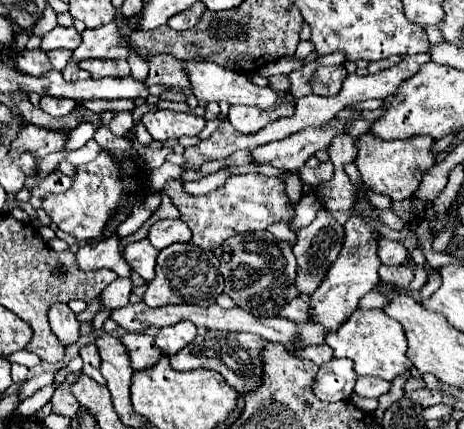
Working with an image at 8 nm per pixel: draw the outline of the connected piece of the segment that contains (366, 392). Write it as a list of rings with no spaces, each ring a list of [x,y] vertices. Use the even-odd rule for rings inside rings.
[[[358,377],[354,391],[360,397],[380,397],[380,395],[388,393],[390,387],[392,387],[392,383],[378,379],[378,377]]]

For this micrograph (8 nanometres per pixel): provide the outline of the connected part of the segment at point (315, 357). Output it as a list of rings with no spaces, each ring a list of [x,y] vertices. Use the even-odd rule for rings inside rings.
[[[318,345],[318,347],[304,347],[304,349],[296,349],[294,351],[296,357],[300,359],[308,359],[314,365],[322,365],[326,361],[332,359],[332,349],[328,349],[328,345]]]

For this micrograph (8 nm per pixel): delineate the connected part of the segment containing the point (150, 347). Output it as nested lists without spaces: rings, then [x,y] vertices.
[[[124,333],[122,341],[124,341],[126,349],[128,349],[130,363],[132,363],[134,371],[148,369],[148,367],[156,365],[156,361],[162,355],[162,351],[156,347],[152,335],[146,335],[146,333]]]

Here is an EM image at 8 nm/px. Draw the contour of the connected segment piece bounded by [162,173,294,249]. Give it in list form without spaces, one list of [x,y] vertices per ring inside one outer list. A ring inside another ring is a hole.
[[[246,173],[246,175],[234,175],[226,181],[224,189],[216,189],[216,193],[192,197],[188,193],[180,193],[182,181],[172,179],[164,185],[164,193],[172,199],[174,207],[180,211],[182,221],[192,231],[192,243],[206,249],[216,249],[232,235],[254,231],[254,229],[266,229],[278,219],[292,219],[294,217],[294,205],[288,203],[284,183],[276,177],[266,177],[260,173]]]

